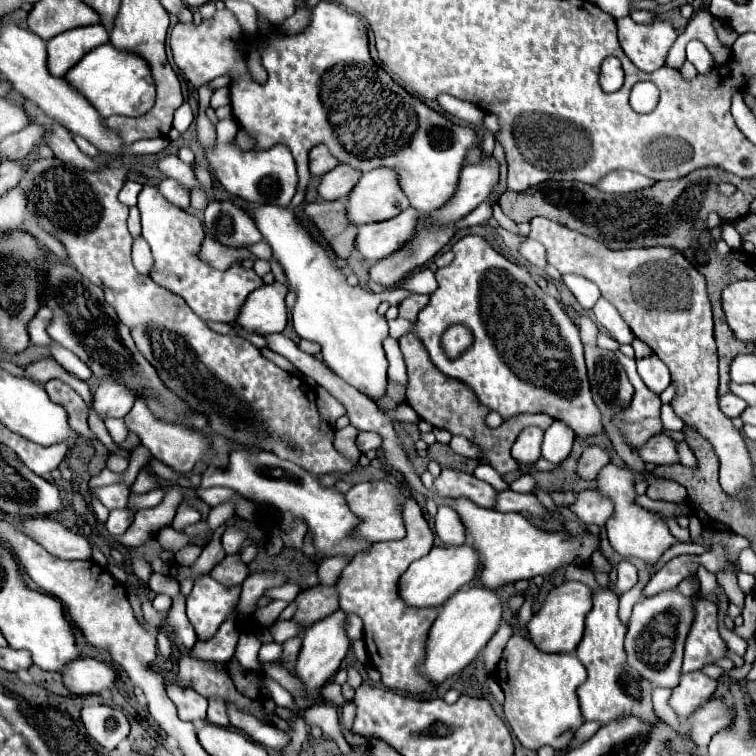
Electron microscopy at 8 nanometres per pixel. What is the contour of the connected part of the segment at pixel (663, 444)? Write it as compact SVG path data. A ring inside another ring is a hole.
M664 434L652 436L640 450L638 450L640 458L644 462L652 462L656 466L662 464L674 464L678 462L678 452L676 452L676 442Z

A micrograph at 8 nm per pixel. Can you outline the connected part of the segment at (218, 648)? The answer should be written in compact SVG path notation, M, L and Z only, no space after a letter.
M226 620L212 640L208 640L206 644L196 642L194 648L190 648L188 654L192 654L192 658L196 658L196 660L228 662L234 656L239 635L239 628L234 626L234 622Z

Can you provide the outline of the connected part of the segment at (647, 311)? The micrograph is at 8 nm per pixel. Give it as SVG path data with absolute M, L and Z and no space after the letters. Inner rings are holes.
M536 216L532 218L530 238L538 240L546 248L546 258L552 266L560 270L560 274L584 274L592 280L602 296L616 306L624 322L630 326L636 338L646 342L654 354L660 356L662 362L672 372L672 380L676 382L676 398L672 400L674 412L690 426L694 426L706 440L710 440L719 458L719 482L728 494L738 494L744 488L754 484L753 466L750 454L746 449L744 437L740 430L734 428L732 420L718 408L718 352L714 342L714 322L712 322L712 306L706 294L704 276L674 248L632 248L632 250L610 250L602 242L588 238L576 230L570 230L558 222Z

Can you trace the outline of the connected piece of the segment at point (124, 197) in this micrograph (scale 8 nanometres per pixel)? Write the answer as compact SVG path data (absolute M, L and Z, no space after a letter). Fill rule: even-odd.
M128 180L128 182L124 184L124 188L120 190L118 198L120 198L122 204L126 204L128 208L132 208L132 206L136 206L136 200L138 200L140 190L142 190L142 184L138 184L138 182L130 182L130 180Z

